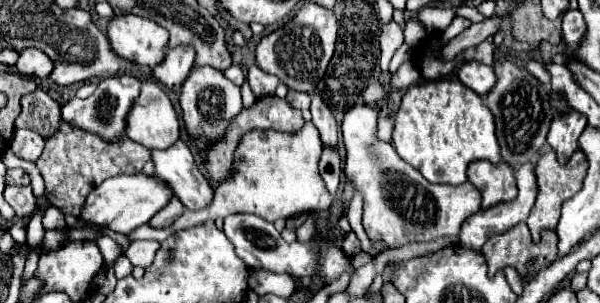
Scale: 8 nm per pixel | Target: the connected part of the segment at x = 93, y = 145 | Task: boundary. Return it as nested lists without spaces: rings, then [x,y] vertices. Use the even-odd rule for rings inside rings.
[[[61,121],[61,127],[55,135],[45,139],[45,149],[41,153],[41,157],[37,159],[37,167],[45,179],[45,195],[49,199],[51,205],[59,207],[63,213],[71,213],[71,215],[79,215],[87,195],[99,187],[105,179],[115,177],[115,175],[133,175],[133,173],[141,173],[143,165],[151,159],[151,151],[131,139],[127,139],[123,135],[123,143],[103,143],[103,139],[99,139],[99,135],[91,135],[91,131],[79,131],[77,127],[71,127],[71,123]]]

